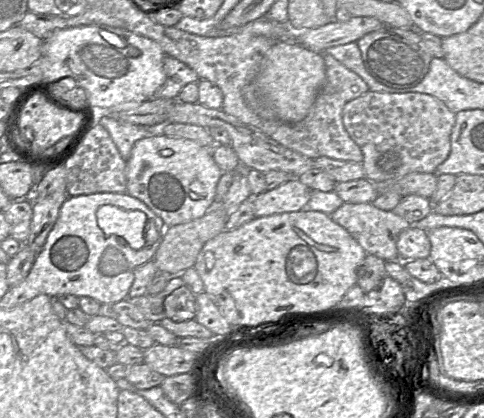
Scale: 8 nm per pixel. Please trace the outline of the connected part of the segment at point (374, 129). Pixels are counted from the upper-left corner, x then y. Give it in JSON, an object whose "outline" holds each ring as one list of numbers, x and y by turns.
{"outline":[[369,90,363,95,347,102,342,111,343,125,352,140,360,147,363,153,362,166,364,168,365,177,371,182,386,181,401,178,409,173,435,173,437,167,443,163,449,156,451,149,451,132,455,124,455,114,451,112,447,106,439,99,425,93,382,93]]}

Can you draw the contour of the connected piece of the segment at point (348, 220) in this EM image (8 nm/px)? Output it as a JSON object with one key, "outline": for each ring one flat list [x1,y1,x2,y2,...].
{"outline":[[343,203,331,215,332,220,345,228,349,234,362,246,367,254,375,255,384,261,399,259,397,251,398,235,410,224,393,211,384,211,372,203]]}

